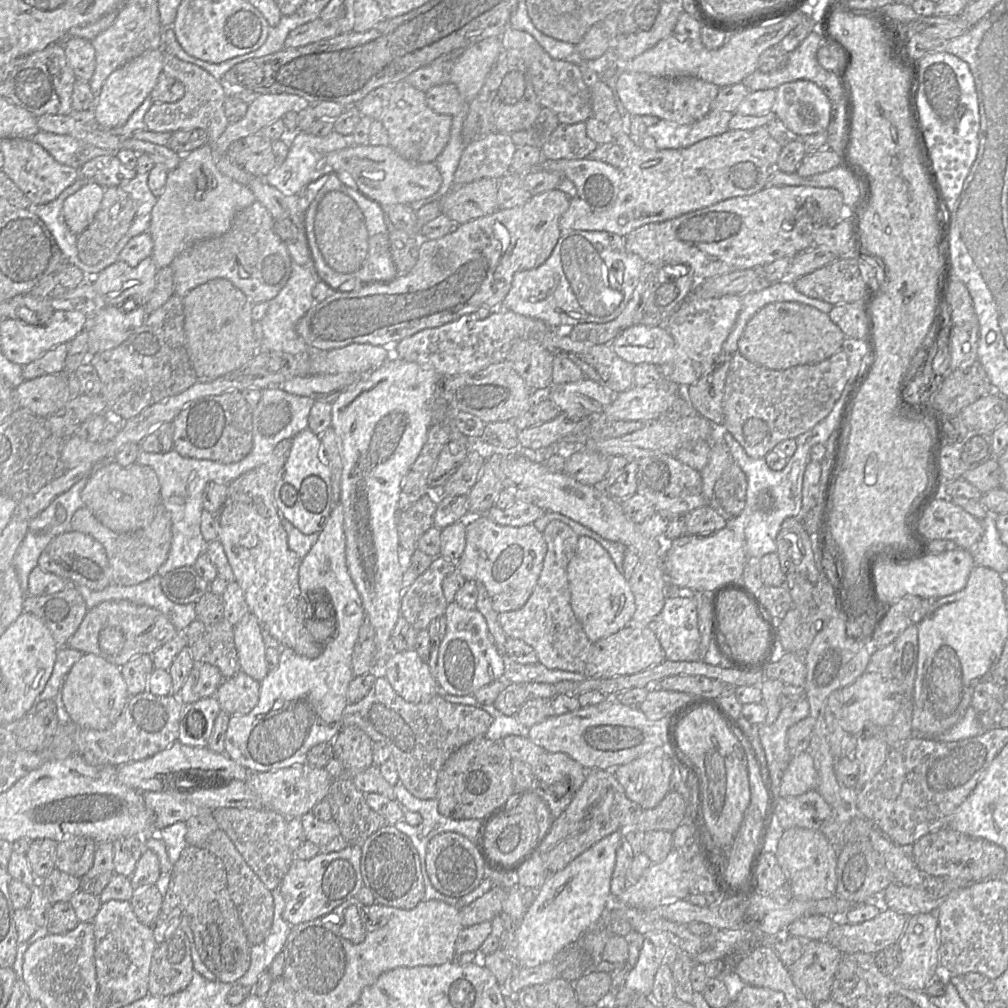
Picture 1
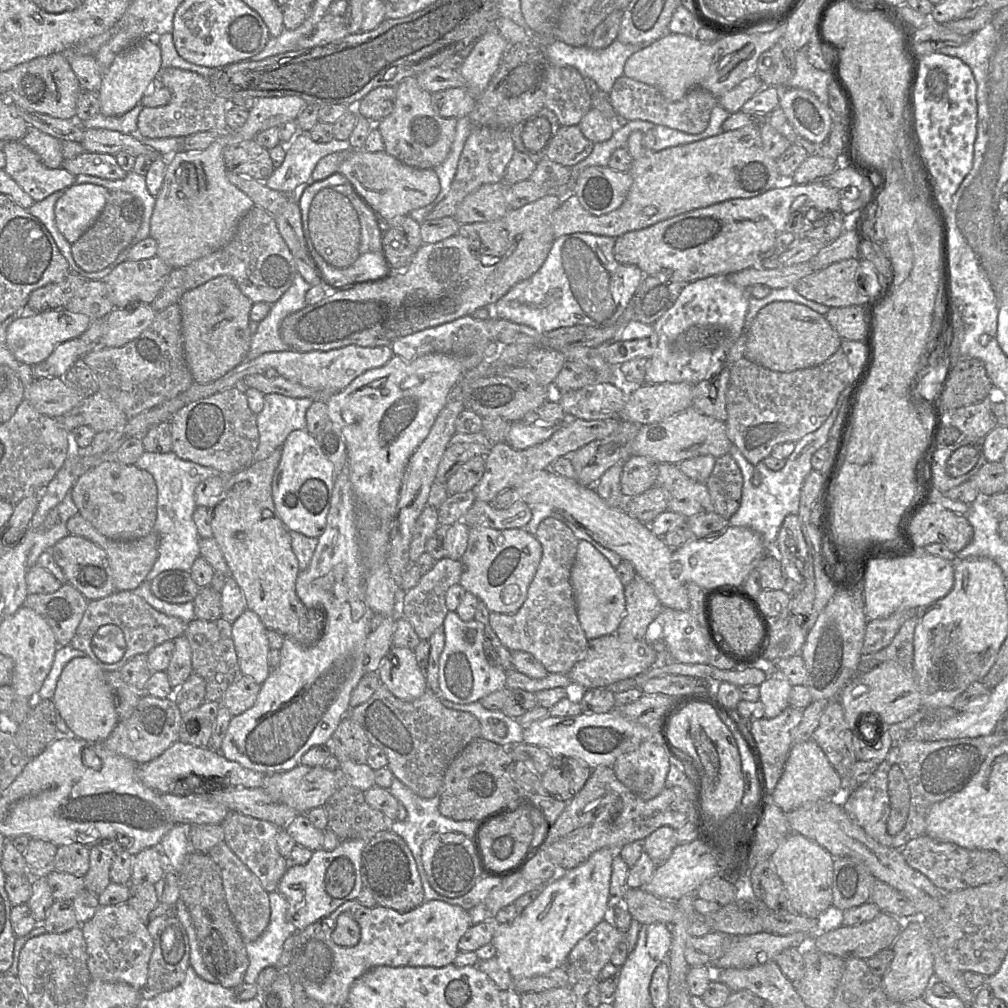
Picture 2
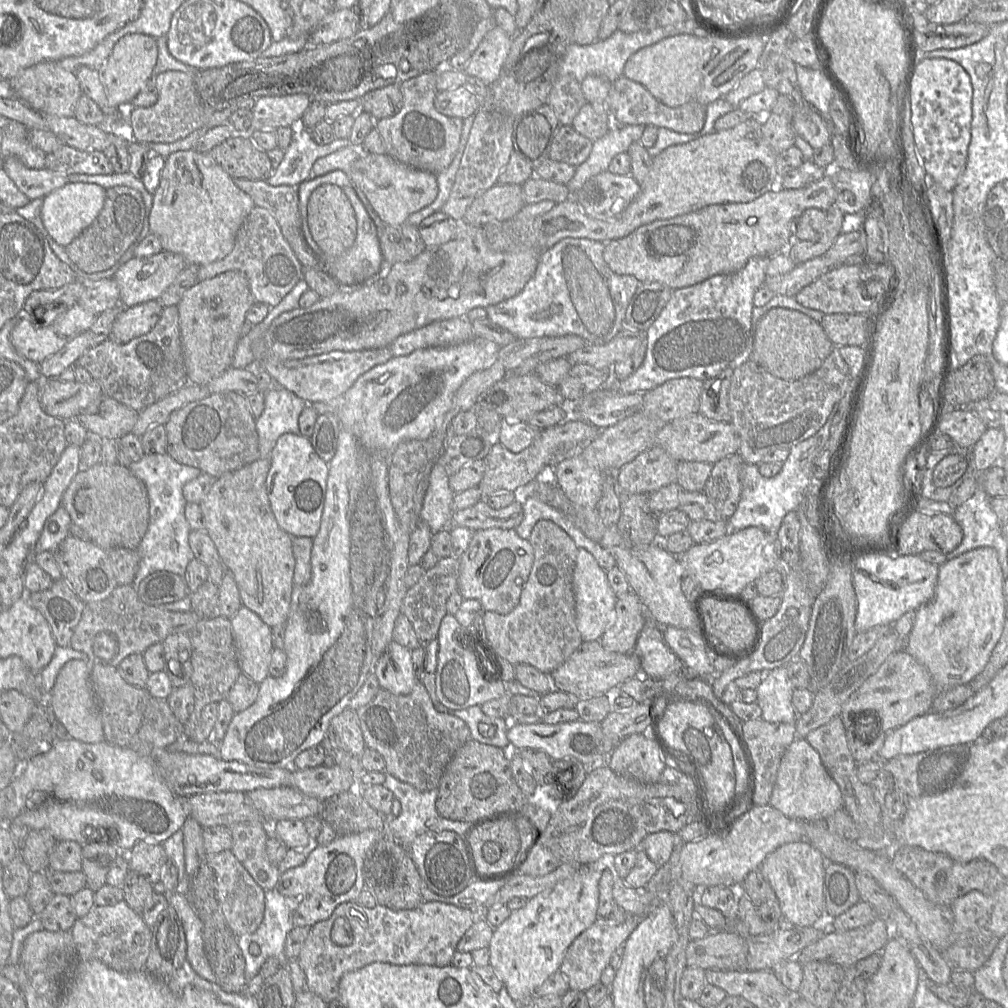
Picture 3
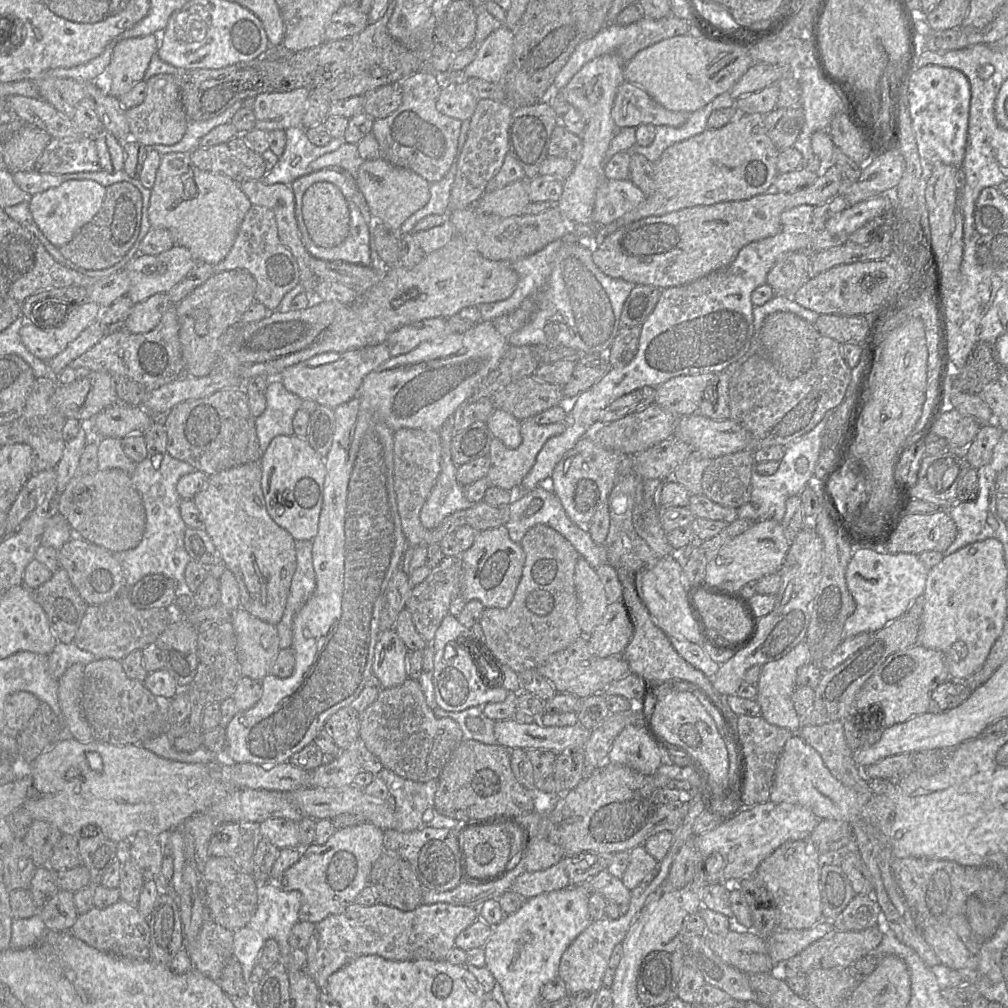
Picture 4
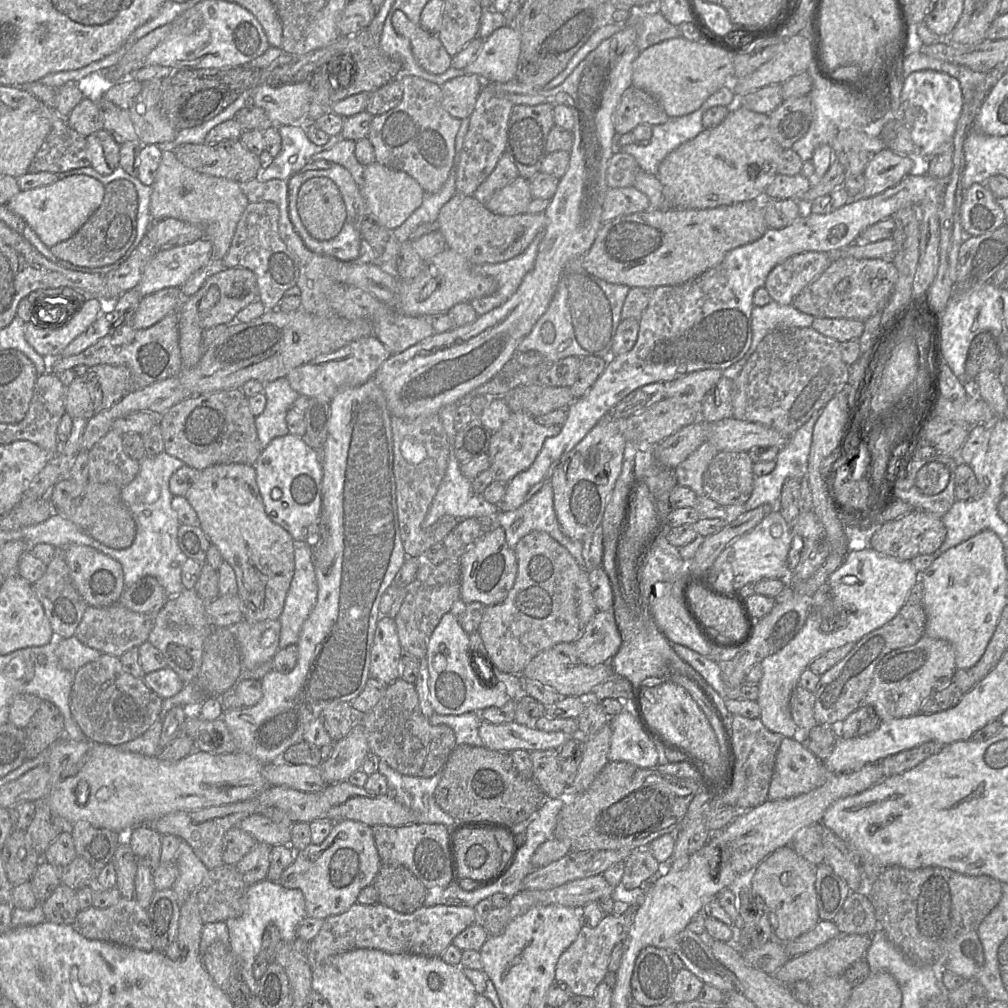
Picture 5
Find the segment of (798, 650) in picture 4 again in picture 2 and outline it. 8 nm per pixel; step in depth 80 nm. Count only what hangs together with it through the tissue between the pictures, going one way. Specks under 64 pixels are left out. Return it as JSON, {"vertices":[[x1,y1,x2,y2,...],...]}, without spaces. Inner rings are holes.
{"vertices":[[770,671,768,678,759,685,759,700,764,705,765,718,778,716,789,706,791,683,778,671]]}

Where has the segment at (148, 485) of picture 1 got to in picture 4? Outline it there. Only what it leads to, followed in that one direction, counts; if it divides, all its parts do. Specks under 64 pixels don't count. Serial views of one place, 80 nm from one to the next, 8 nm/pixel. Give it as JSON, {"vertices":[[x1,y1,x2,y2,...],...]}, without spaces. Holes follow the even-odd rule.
{"vertices":[[120,469,96,470,91,474,74,476,59,497,58,513,65,517,75,535,112,553,137,547,146,527,141,495,134,487,131,475]]}

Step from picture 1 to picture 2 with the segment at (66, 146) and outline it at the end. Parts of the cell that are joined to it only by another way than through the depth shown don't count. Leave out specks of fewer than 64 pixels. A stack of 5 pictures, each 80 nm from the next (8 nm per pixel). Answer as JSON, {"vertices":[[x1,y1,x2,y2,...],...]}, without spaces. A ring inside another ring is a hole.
{"vertices":[[29,127,21,141,39,156,46,167,59,168,62,166,64,156,60,139]]}

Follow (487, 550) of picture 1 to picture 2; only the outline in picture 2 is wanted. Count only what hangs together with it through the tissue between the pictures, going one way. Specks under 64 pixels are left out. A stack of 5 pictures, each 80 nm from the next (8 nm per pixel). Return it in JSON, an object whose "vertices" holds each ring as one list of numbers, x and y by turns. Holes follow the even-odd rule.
{"vertices":[[472,526,468,545,461,558,463,571,460,584,482,601,490,612,514,614,523,605,542,557,542,546,534,535,523,528,493,529]]}

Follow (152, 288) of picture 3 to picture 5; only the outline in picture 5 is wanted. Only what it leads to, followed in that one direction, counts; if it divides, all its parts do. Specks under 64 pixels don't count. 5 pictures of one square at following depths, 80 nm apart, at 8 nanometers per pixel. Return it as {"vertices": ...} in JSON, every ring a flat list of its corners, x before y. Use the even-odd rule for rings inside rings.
{"vertices":[[206,239,158,251,146,264,134,289,144,297,164,288,181,287,211,260,212,244]]}

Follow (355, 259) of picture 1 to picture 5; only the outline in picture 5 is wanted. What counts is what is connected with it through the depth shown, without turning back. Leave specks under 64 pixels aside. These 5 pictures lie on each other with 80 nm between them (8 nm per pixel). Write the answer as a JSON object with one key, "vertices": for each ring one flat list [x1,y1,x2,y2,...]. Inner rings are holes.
{"vertices":[[326,177,311,178,301,185,297,208,309,234,320,241,336,237,347,218,338,186]]}

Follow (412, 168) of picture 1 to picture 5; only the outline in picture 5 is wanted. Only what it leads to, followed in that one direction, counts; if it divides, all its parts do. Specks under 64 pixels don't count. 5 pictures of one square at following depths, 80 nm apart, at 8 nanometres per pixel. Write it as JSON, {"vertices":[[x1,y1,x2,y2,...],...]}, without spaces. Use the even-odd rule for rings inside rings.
{"vertices":[[374,162,365,166,363,176,362,195,365,199,367,209,390,231,402,225,422,204,425,191,406,172]]}

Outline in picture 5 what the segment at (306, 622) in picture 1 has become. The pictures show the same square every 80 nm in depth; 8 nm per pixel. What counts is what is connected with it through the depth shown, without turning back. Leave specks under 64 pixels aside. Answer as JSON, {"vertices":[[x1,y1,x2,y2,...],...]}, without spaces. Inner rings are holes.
{"vertices":[[242,463,210,466,200,472,199,478,185,497,196,511,204,534,235,572,237,594,242,602,244,619,253,623,279,619,294,575,297,544,288,531,273,522,266,514,257,485,255,467]]}

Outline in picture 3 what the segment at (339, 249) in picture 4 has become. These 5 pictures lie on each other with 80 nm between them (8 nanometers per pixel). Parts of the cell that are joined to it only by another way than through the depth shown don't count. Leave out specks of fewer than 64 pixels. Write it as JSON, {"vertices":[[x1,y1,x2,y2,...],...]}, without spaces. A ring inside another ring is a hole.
{"vertices":[[334,170,322,176,307,179,300,183,296,189,298,193,298,209,301,217,301,234,303,235,308,247,313,251,313,254,319,258,320,268,326,271,331,277,333,277,341,288,356,287,375,278,381,269,381,263,383,261,376,224,372,218,370,218,367,208,364,204,363,199,367,198,360,189,353,185,348,174,343,170],[322,184,334,184,341,187,350,200,355,212,357,221,357,235,355,242,349,249,347,249,339,256,325,255,313,240,308,227,307,205,309,197,312,192]]}

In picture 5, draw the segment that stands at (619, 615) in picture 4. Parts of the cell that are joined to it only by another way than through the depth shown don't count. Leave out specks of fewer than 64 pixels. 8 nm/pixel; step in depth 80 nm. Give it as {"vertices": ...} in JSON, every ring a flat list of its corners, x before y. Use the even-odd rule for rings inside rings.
{"vertices":[[613,609,598,611,574,641,579,660,587,666,609,663,622,639]]}

